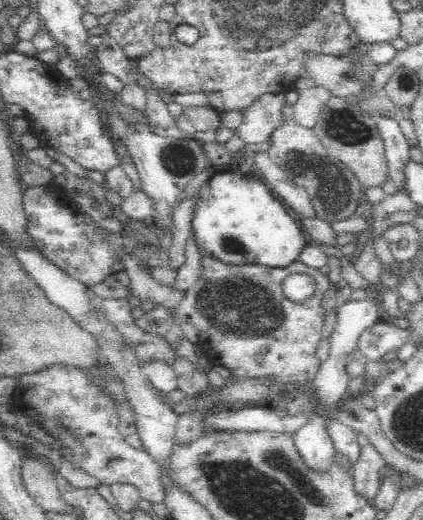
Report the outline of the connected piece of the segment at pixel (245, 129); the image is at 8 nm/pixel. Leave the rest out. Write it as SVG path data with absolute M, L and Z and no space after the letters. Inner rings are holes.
M285 94L262 96L243 114L242 126L235 132L244 143L252 146L268 142L282 120L282 103Z

